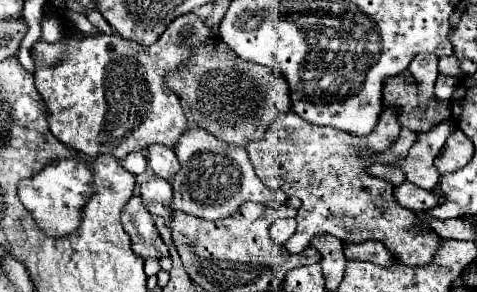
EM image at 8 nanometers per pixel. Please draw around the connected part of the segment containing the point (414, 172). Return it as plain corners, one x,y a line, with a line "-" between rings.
445,120
428,132
420,132
406,160
394,162
406,172
408,182
416,186
434,188
438,184
438,170
434,168
434,158
439,154
448,136
454,131
455,121

